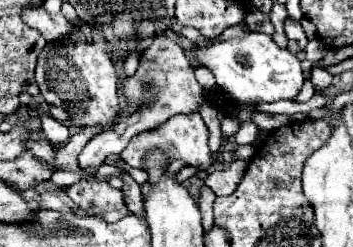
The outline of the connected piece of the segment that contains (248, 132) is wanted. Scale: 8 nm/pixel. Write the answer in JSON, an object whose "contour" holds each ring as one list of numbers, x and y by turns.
{"contour":[[248,117,248,119,240,125,234,137,237,144,246,145,253,143,257,140,258,136,259,132,256,125,251,121,251,118]]}

